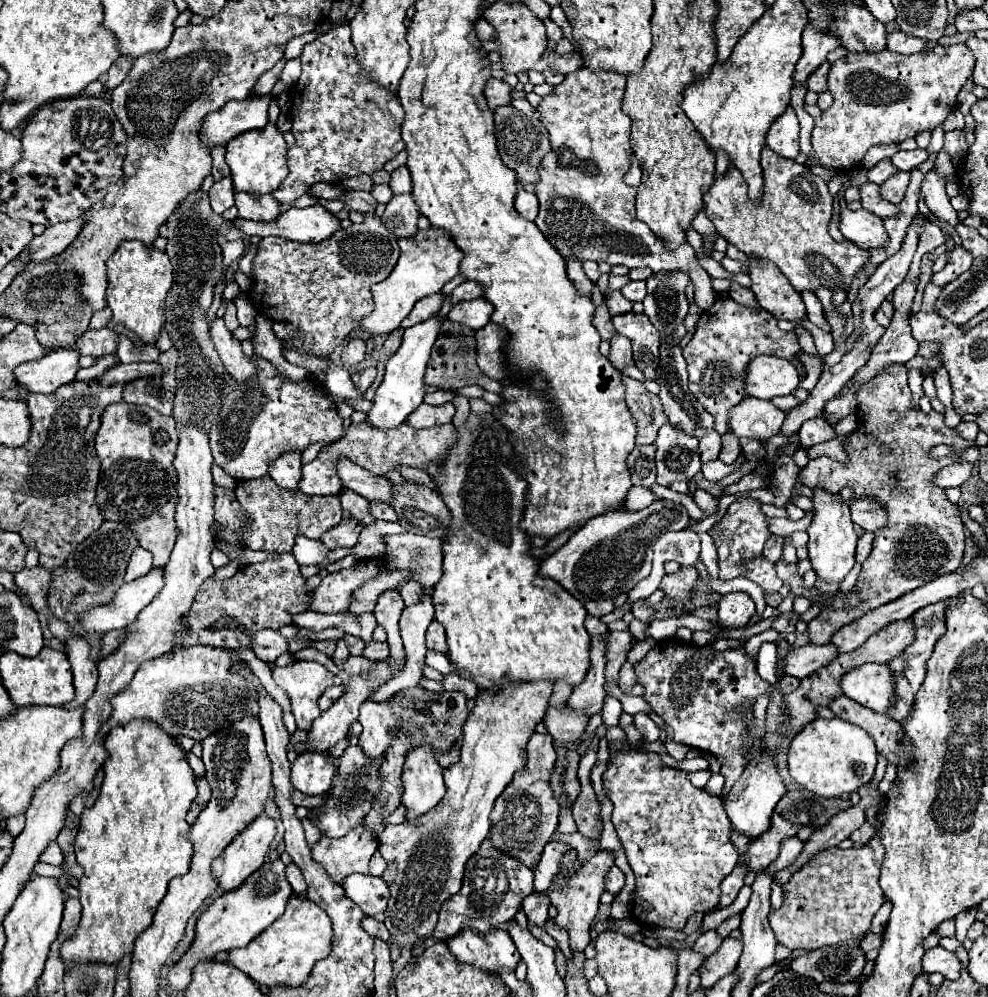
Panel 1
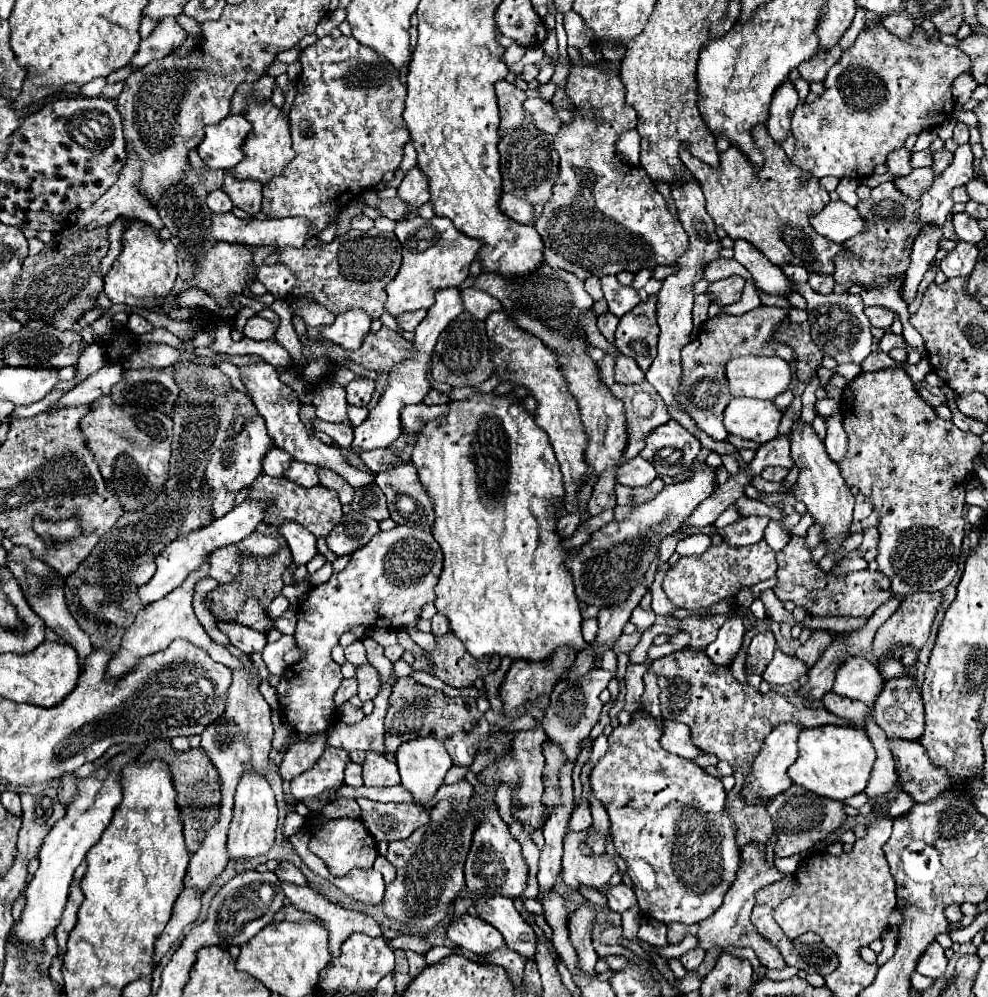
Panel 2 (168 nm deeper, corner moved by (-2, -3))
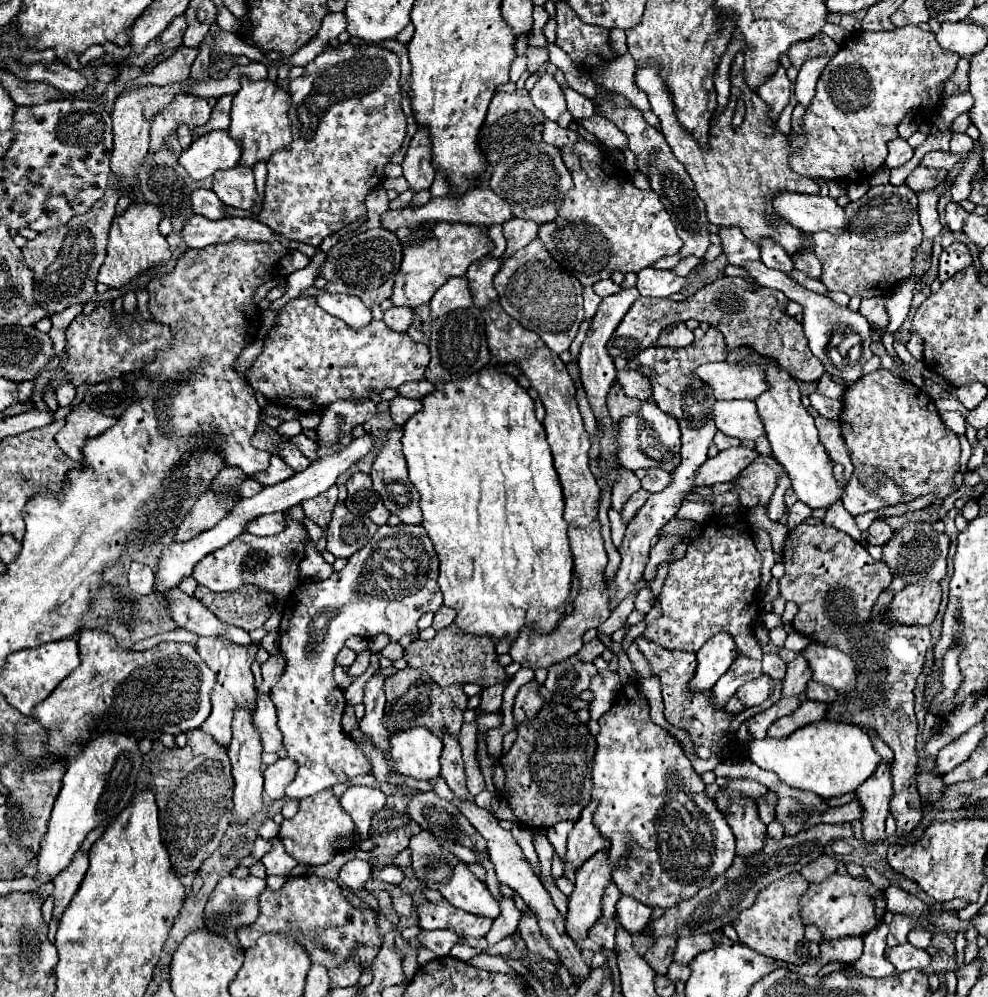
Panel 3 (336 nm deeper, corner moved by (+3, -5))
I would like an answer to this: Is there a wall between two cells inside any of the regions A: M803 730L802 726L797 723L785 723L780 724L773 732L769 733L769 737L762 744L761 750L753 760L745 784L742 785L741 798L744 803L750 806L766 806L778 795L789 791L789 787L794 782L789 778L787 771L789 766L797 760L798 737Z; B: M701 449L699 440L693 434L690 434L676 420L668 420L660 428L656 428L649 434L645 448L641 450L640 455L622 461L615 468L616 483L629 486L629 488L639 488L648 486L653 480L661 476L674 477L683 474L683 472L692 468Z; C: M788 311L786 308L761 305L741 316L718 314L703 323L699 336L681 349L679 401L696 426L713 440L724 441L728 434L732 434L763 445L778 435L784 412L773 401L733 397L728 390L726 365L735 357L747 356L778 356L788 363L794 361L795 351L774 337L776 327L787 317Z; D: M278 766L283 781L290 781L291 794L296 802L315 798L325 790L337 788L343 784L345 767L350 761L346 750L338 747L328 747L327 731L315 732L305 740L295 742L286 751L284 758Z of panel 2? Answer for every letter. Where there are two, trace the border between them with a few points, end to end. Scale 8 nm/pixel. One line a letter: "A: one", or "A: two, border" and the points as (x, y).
A: one
B: two, border (640, 456), (653, 466), (658, 476)
C: two, border (734, 397), (724, 407), (723, 411), (723, 425), (728, 433)
D: two, border (328, 747), (311, 767), (297, 774), (290, 781)

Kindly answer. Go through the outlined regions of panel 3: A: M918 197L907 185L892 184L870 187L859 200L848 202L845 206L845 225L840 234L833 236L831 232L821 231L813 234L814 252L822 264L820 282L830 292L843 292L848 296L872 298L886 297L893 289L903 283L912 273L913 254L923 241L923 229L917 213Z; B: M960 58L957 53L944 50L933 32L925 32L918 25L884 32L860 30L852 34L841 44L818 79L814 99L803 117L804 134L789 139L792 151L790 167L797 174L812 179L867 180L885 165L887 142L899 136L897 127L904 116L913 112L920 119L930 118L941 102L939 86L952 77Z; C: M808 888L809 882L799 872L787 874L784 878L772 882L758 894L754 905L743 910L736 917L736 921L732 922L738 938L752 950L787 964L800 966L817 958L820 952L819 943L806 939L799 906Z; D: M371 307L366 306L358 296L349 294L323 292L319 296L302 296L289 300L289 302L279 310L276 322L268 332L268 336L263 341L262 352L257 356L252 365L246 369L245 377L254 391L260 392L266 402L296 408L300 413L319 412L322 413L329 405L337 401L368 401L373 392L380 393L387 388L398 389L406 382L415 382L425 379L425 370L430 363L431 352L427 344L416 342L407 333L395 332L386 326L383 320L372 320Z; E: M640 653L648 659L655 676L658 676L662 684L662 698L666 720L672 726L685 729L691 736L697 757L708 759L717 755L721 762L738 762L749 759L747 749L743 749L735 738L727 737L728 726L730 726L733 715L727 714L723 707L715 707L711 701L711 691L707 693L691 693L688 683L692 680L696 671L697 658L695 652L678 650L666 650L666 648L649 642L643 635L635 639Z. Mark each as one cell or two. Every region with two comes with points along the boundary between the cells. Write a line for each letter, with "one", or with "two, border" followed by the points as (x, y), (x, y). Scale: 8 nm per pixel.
A: one
B: one
C: one
D: two, border (317, 296), (317, 303), (321, 307), (352, 328), (366, 325), (371, 319)
E: one

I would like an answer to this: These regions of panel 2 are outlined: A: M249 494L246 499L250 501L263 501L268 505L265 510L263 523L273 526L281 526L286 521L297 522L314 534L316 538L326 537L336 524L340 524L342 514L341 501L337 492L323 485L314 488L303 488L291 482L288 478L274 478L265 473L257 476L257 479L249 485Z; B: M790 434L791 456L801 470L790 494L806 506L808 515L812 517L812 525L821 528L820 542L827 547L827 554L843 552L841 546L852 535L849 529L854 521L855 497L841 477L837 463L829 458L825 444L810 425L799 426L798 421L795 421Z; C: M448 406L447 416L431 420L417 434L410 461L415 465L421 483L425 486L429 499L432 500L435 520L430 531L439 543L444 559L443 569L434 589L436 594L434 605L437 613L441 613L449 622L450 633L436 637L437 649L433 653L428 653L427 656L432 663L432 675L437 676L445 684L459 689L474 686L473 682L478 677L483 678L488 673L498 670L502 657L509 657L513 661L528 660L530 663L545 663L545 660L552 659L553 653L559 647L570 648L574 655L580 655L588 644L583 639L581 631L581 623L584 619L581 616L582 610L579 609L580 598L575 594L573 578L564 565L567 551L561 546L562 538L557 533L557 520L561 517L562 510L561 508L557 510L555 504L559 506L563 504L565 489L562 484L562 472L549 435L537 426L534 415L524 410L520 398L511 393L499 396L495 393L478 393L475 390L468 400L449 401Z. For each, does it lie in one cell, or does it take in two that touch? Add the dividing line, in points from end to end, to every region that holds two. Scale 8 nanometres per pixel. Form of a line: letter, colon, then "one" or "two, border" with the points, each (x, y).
A: one
B: one
C: two, border (450, 633), (475, 658), (489, 655), (501, 657)

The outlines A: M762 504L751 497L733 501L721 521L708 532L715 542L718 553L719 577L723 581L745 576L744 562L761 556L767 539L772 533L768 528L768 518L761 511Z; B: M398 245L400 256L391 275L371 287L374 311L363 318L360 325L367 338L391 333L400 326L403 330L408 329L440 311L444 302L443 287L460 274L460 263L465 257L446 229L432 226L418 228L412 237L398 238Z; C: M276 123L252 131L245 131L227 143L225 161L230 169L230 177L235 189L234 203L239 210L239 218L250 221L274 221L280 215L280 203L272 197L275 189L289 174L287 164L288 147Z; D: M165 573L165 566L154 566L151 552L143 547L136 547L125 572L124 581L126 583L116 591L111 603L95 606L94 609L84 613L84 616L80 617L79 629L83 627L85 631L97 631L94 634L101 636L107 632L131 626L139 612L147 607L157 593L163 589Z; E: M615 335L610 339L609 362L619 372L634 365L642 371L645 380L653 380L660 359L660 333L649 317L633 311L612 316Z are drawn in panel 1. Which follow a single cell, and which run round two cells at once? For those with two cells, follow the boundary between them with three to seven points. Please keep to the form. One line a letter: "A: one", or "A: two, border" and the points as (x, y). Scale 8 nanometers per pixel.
A: one
B: two, border (441, 293), (433, 293), (420, 299), (404, 317), (400, 325)
C: two, border (236, 192), (245, 191), (256, 196), (264, 193), (271, 194)
D: two, border (153, 565), (145, 574), (126, 582)
E: two, border (616, 332), (622, 334), (630, 342), (634, 363)

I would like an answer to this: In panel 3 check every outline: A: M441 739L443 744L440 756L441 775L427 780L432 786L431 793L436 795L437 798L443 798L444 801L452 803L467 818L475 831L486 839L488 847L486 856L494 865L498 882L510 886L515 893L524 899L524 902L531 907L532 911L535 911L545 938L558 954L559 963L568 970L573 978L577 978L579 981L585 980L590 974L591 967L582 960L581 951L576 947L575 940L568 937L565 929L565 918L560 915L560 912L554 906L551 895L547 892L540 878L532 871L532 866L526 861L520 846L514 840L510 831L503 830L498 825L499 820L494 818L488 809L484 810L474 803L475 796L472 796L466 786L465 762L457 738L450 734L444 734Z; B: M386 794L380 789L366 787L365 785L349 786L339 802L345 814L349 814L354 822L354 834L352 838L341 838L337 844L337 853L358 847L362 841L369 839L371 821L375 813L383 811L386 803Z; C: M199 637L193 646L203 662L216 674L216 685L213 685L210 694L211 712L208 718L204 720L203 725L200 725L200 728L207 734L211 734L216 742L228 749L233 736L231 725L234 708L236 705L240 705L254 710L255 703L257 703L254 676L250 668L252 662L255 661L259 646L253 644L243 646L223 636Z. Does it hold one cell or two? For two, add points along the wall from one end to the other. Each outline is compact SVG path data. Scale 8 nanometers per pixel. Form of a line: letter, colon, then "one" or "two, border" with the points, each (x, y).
A: two, border (441, 774), (449, 789), (456, 796), (473, 801)
B: one
C: one

